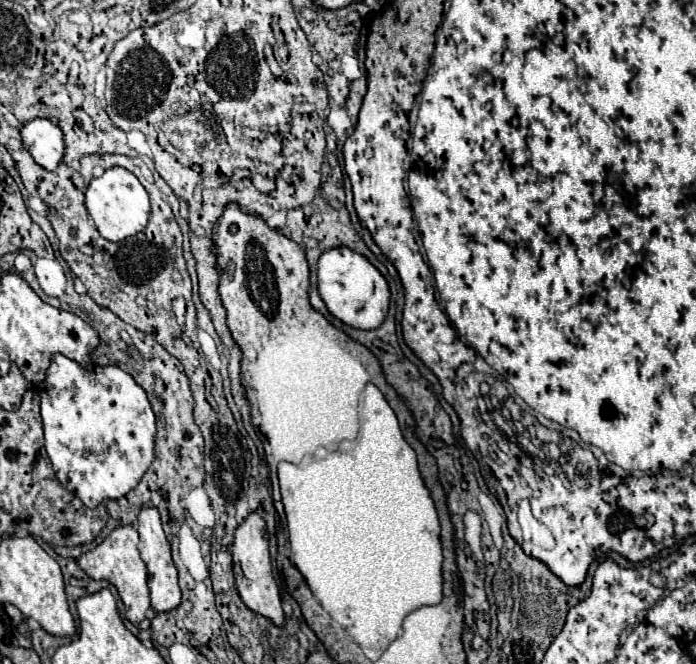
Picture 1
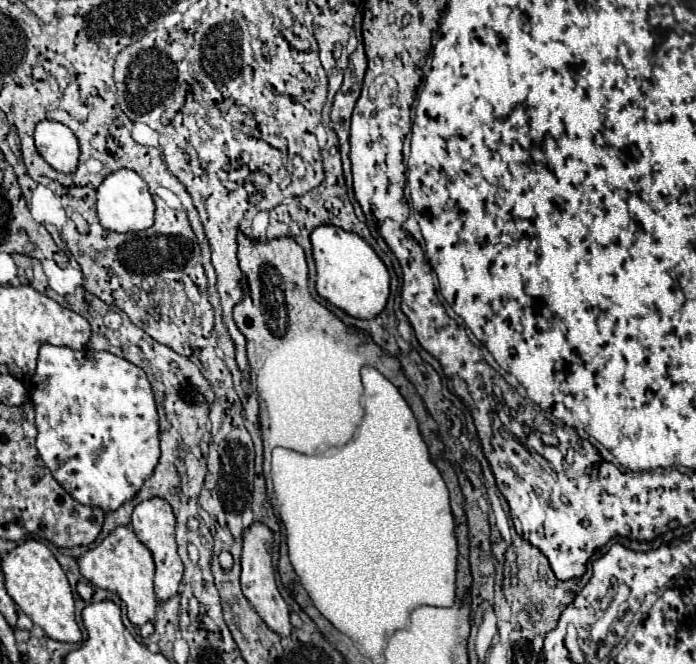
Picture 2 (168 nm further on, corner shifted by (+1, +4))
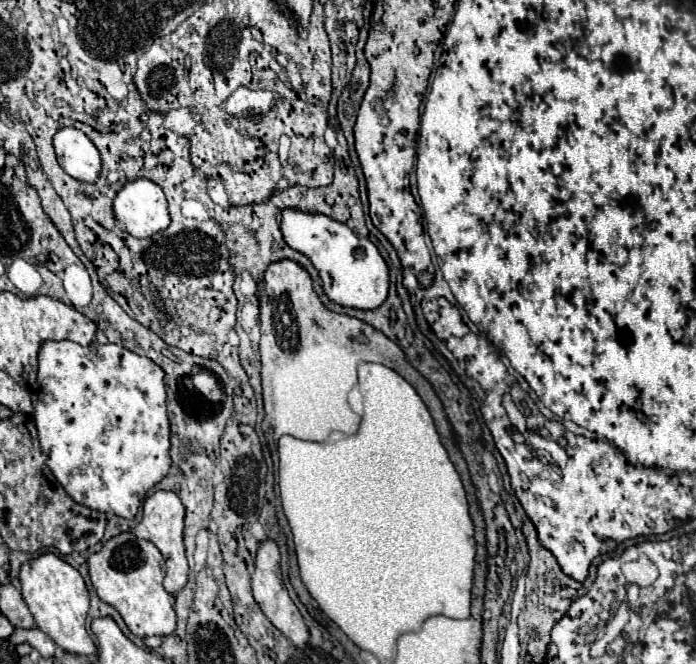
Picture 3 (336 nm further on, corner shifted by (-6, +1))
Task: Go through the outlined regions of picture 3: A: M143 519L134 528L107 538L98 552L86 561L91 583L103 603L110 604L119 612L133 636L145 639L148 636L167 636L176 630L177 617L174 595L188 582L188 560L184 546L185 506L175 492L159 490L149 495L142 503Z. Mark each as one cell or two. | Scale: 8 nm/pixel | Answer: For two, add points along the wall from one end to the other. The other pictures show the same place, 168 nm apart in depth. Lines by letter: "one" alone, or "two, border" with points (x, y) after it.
A: two, border (131, 530), (135, 536), (148, 539), (160, 551), (165, 567), (163, 587), (173, 595)

